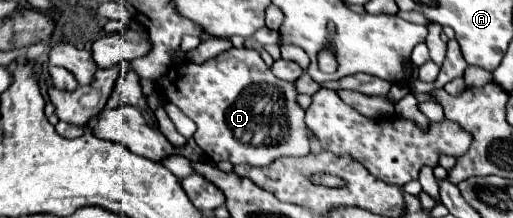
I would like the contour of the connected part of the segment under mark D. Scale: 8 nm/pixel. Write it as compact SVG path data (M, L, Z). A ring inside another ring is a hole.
M229 48L215 58L209 58L203 64L193 64L189 60L177 62L169 68L165 76L155 80L157 90L165 94L185 116L197 124L195 142L213 162L229 160L231 164L251 164L267 166L279 156L307 156L309 138L305 126L305 110L297 104L297 92L291 82L283 82L273 76L267 64L261 60L257 50L251 48Z

